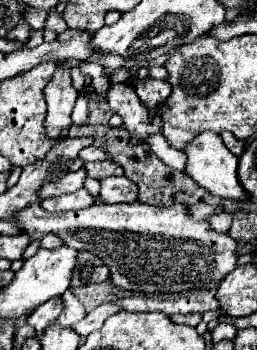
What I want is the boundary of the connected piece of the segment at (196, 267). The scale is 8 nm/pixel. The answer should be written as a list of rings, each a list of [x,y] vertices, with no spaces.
[[[39,203],[31,205],[31,209],[23,209],[17,217],[17,225],[31,235],[31,239],[41,239],[45,233],[57,233],[65,245],[77,251],[95,253],[111,271],[113,285],[121,289],[129,289],[143,295],[177,295],[177,293],[195,293],[201,289],[215,289],[225,275],[229,275],[237,263],[239,241],[235,241],[229,233],[217,233],[209,221],[195,221],[191,211],[183,203],[173,203],[171,207],[153,207],[145,203],[95,203],[81,211],[65,211],[65,213],[47,213]]]

